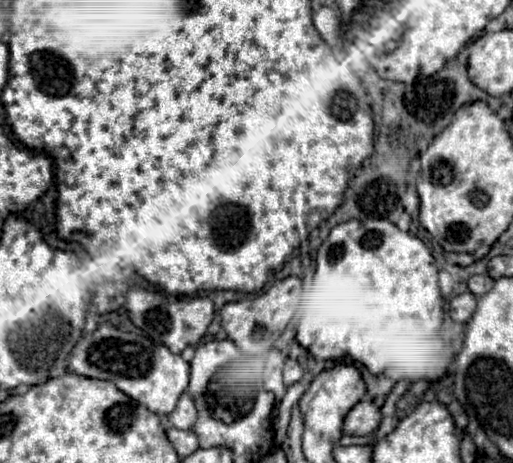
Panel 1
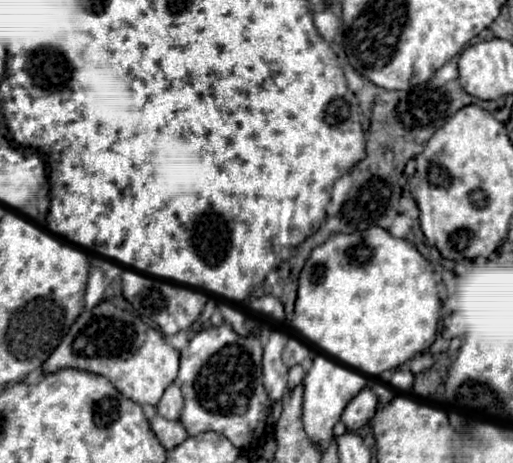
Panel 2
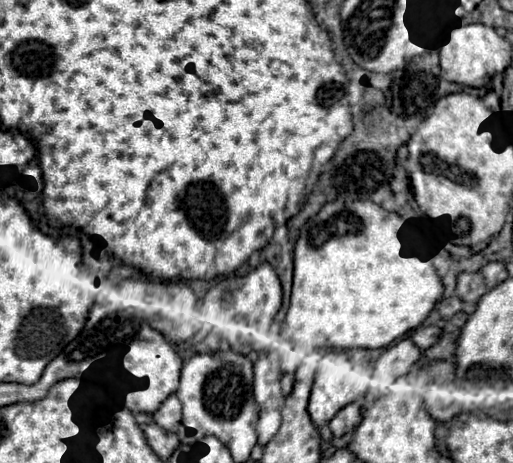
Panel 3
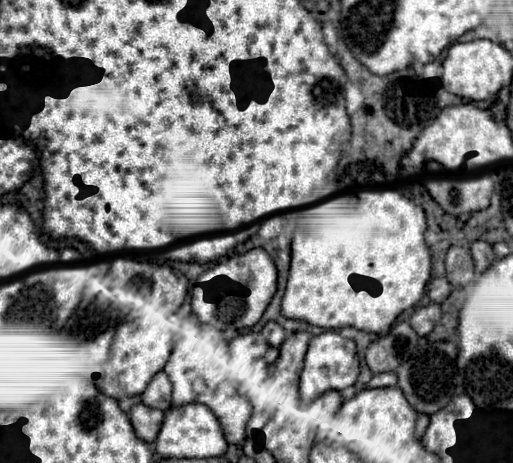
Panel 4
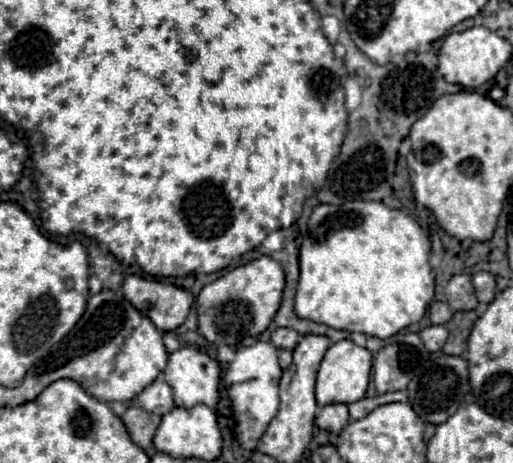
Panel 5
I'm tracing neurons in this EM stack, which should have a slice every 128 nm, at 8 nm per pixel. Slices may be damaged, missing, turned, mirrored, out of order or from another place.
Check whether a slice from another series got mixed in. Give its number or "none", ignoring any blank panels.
none

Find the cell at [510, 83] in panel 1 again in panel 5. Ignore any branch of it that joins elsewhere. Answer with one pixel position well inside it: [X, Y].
[472, 59]

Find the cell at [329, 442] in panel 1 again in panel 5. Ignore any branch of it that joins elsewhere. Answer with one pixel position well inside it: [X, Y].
[345, 375]

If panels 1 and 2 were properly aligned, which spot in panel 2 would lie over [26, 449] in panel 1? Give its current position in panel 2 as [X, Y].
[18, 444]

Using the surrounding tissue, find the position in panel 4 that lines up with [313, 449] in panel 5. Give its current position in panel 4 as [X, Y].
[309, 441]

